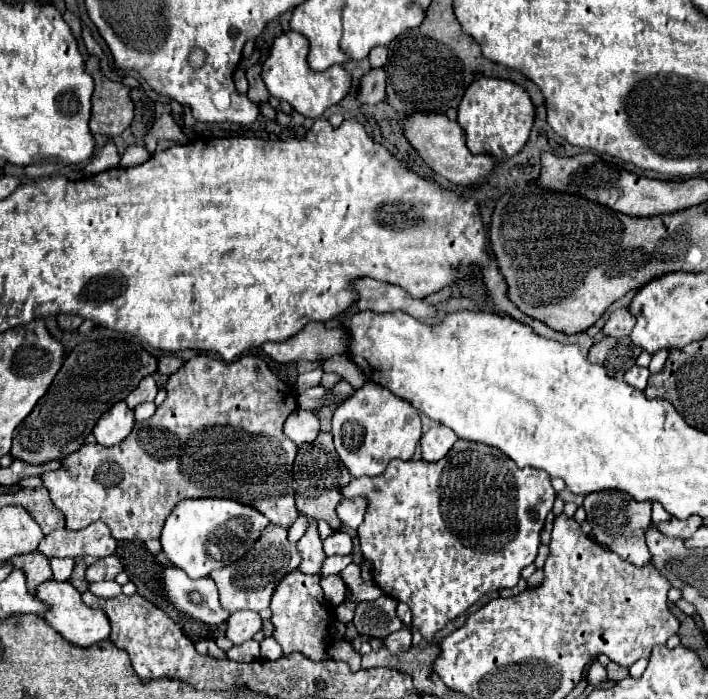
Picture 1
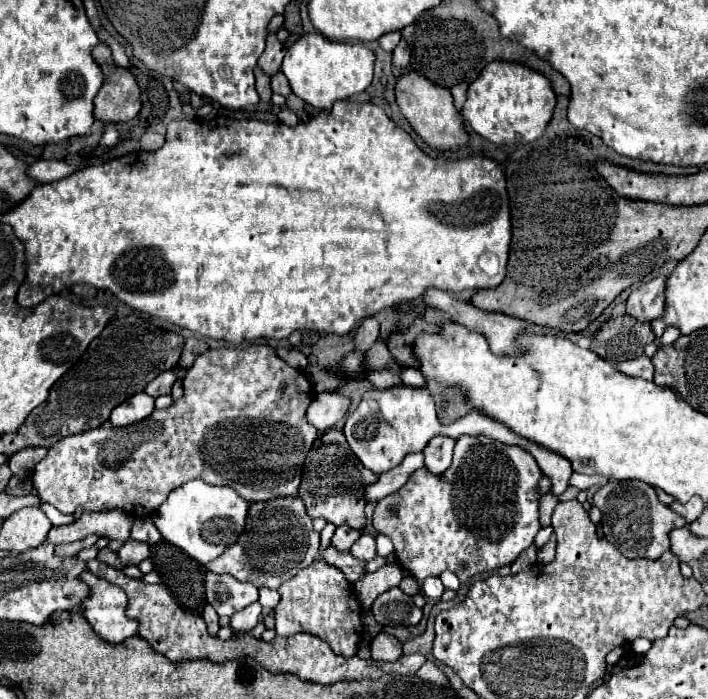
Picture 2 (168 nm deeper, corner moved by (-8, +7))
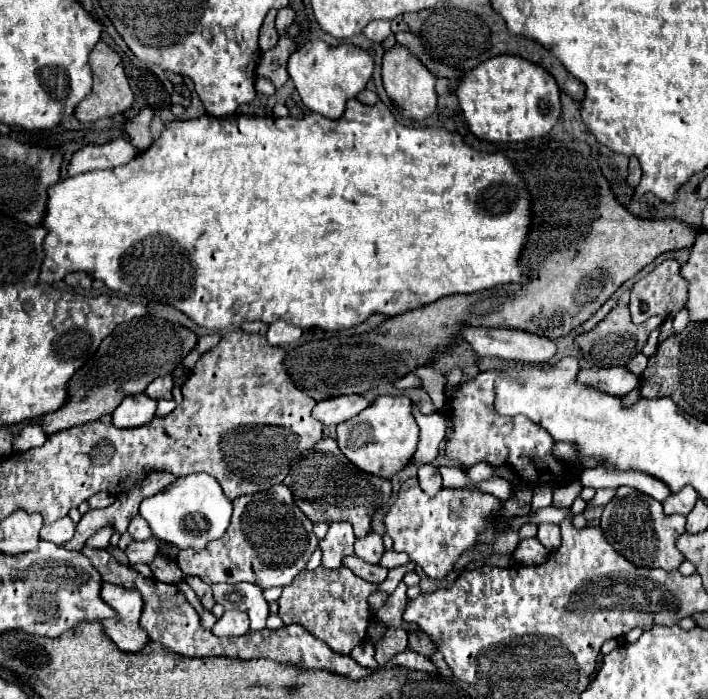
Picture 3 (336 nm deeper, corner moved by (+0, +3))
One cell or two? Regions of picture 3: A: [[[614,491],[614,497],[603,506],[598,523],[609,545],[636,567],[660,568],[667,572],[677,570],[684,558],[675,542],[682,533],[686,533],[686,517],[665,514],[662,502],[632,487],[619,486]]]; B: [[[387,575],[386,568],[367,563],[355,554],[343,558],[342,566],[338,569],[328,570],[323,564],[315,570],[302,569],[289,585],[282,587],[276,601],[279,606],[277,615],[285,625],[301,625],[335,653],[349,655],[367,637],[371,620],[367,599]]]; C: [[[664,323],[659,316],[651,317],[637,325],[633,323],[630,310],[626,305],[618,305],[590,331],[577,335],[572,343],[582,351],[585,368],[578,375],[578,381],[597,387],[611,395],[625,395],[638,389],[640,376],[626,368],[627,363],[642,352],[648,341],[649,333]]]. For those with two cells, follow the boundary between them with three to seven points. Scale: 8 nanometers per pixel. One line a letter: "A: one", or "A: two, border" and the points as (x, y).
A: one
B: two, border (342, 566), (347, 566), (366, 582), (370, 582), (375, 586)
C: two, border (587, 366), (606, 366), (625, 366)

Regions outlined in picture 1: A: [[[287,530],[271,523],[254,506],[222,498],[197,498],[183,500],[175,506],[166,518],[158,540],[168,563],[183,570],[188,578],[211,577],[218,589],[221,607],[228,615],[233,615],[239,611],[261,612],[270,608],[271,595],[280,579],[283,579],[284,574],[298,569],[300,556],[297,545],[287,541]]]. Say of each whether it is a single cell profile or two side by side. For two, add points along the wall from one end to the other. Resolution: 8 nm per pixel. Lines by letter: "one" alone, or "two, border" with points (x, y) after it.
A: two, border (272, 523), (261, 534), (254, 546), (240, 559), (219, 569), (213, 569), (209, 575)

